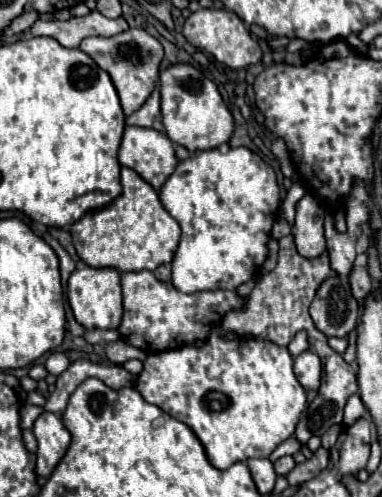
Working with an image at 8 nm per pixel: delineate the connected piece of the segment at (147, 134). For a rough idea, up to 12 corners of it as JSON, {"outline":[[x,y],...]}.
{"outline":[[126,126],[118,162],[160,190],[178,164],[164,132]]}

